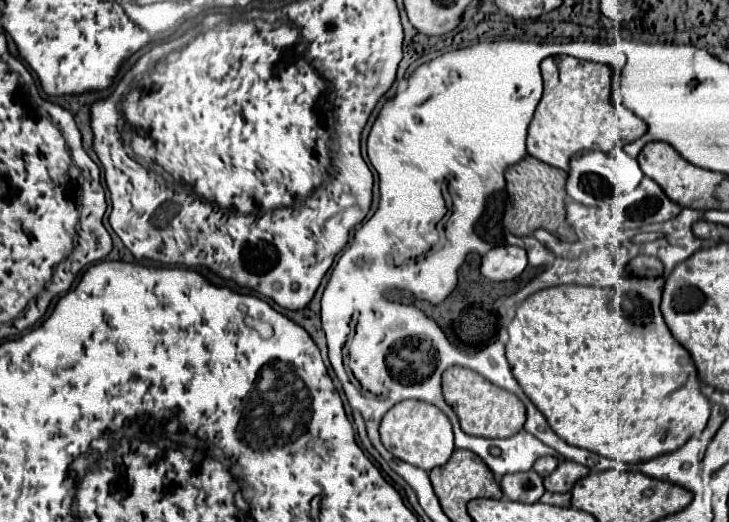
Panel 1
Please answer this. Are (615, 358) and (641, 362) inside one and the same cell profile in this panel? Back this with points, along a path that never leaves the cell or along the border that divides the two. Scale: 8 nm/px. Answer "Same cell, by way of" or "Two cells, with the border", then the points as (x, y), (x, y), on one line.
Same cell, by way of (625, 353), (642, 358)

